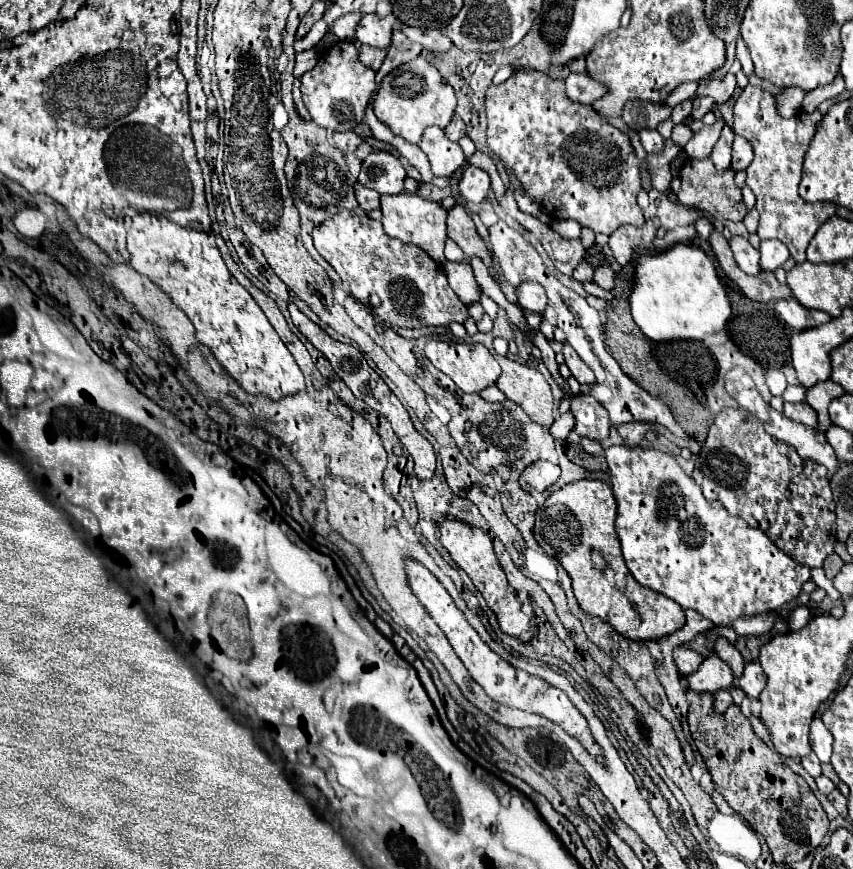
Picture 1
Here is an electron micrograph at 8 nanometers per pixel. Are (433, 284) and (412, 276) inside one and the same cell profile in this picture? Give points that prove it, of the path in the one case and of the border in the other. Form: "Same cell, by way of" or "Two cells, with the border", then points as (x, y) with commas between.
Same cell, by way of (432, 282)

